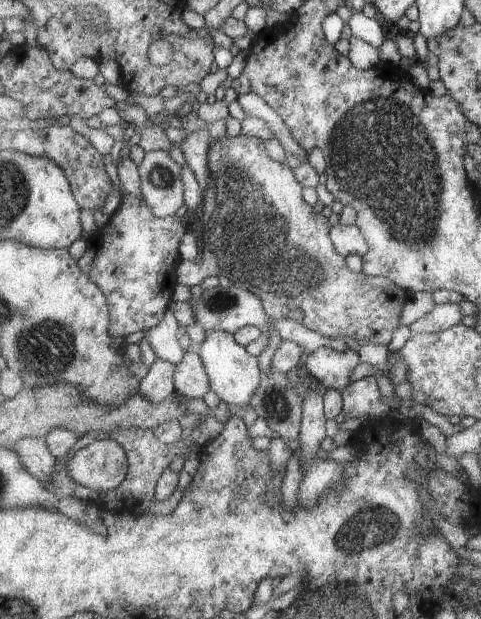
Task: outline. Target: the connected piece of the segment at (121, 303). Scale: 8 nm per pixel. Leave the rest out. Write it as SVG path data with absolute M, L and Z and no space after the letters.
M124 193L116 213L109 217L105 225L88 235L86 250L78 259L79 266L101 287L104 295L107 295L111 315L109 329L112 337L125 338L126 335L140 330L147 332L163 321L164 313L169 309L168 303L173 301L172 285L177 285L177 275L170 269L177 269L182 261L179 247L186 234L188 231L185 224L175 214L160 218L143 199L131 193Z

